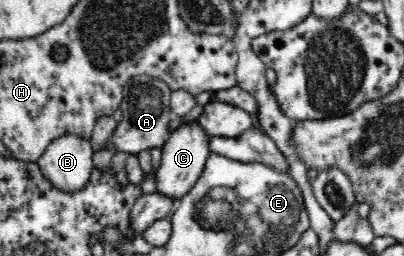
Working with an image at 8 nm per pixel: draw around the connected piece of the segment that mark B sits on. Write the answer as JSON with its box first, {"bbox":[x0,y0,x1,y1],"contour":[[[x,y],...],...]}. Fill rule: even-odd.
{"bbox":[37,136,93,195],"contour":[[[61,136],[37,161],[41,175],[67,195],[82,191],[89,182],[93,167],[93,146],[89,139]]]}

